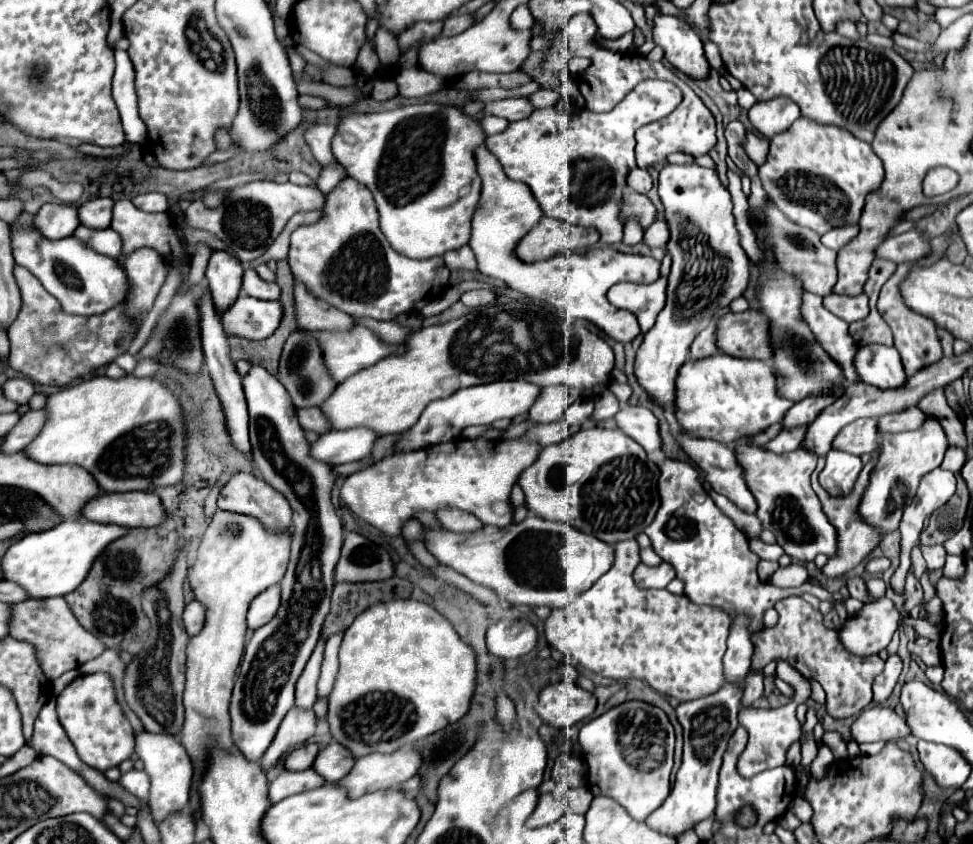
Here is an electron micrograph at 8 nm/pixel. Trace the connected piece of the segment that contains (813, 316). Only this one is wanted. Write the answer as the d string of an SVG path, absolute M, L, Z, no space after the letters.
M805 292L803 302L803 316L809 324L809 328L815 332L817 340L833 354L833 360L837 360L845 372L847 380L859 380L855 368L853 368L853 354L857 350L857 344L851 340L847 328L847 322L841 322L837 316L829 314L827 308L823 308L823 298Z

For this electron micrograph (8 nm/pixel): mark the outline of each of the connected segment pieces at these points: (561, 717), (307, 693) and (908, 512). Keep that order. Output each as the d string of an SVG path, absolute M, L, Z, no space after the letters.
M561 680L543 688L537 702L539 716L557 728L571 728L575 722L587 718L597 706L591 692L575 686L569 680Z
M319 638L313 656L309 658L301 680L297 680L297 692L295 692L295 706L301 708L311 708L317 700L317 680L319 680L319 672L321 672L321 662L323 662L323 650L325 650L325 642L327 638Z
M935 468L933 472L929 472L929 476L923 476L921 486L919 486L913 502L905 508L905 514L901 518L901 524L899 524L899 532L901 532L900 565L890 580L891 586L896 593L902 593L904 591L906 578L910 569L911 548L917 546L917 540L919 540L921 528L925 524L925 518L931 516L939 506L943 506L953 494L955 494L955 474L953 472L943 470L943 468Z

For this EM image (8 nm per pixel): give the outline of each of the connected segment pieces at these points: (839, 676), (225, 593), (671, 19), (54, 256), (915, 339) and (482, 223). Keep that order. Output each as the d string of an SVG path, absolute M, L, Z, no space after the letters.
M799 596L783 598L775 604L779 614L779 622L773 628L765 628L765 632L753 638L755 654L751 670L761 670L767 662L775 658L787 660L793 668L797 668L803 676L815 678L827 698L825 708L829 716L841 718L841 712L857 712L863 710L871 702L871 684L877 674L883 672L885 662L879 656L855 656L847 652L837 640L837 632L827 630L823 626L823 616L811 604L807 604Z
M217 510L201 538L197 560L187 576L191 592L197 602L205 608L203 630L189 638L187 644L187 666L185 666L185 724L181 742L187 748L195 774L191 786L191 808L199 810L197 780L201 778L209 748L229 748L233 744L229 730L229 698L235 684L235 672L243 656L245 646L245 614L253 596L261 594L269 586L277 584L289 562L289 534L273 536L267 534L263 524L245 514L233 514Z
M657 16L653 22L653 40L655 44L661 44L665 58L685 76L693 80L705 80L711 68L699 36L675 16Z
M33 228L13 230L11 246L15 262L27 268L33 276L37 276L45 290L59 300L63 312L67 314L75 316L103 314L105 310L117 306L127 294L125 270L119 266L119 262L115 258L93 252L73 236L61 240L47 240Z
M931 252L931 254L923 256L923 258L917 260L917 262L903 264L903 268L901 268L901 264L899 264L897 270L895 270L895 274L883 284L881 294L879 294L877 308L879 308L881 316L885 318L885 322L889 324L889 328L893 330L895 348L897 348L899 354L901 354L901 362L903 362L903 368L905 368L907 374L913 374L915 370L919 370L919 368L923 368L923 366L927 366L927 364L933 364L933 362L937 362L937 360L943 356L941 344L939 344L937 334L935 334L935 324L933 324L933 320L929 320L927 316L921 316L919 312L913 312L913 310L905 304L905 300L903 300L903 296L901 296L901 290L899 290L899 288L901 288L901 282L905 280L905 276L909 276L911 268L921 268L921 266L927 268L929 264L935 264L937 260L939 260L939 258L933 256L933 252Z
M477 148L477 170L483 180L481 200L471 220L471 240L469 246L475 252L479 272L499 278L507 282L509 288L527 294L529 298L543 300L571 318L581 318L593 322L607 336L617 342L631 342L641 330L633 312L615 308L607 300L607 290L621 282L651 282L659 278L659 266L655 258L639 256L639 254L623 254L613 248L589 248L583 252L565 252L561 256L553 256L549 260L539 260L537 264L521 264L517 256L513 256L513 248L539 222L543 216L541 206L529 192L529 186L523 182L509 180L497 162L497 158L485 148Z

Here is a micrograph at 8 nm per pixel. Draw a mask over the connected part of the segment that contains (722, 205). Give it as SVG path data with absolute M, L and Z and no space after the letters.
M697 162L665 164L659 172L659 198L671 228L667 250L673 258L673 266L667 286L667 304L659 312L655 326L643 336L643 344L637 350L635 374L655 402L671 408L677 370L687 360L689 344L697 332L711 324L719 308L729 306L731 300L743 294L749 280L749 258L735 230L731 194L721 184L717 170L703 168Z

